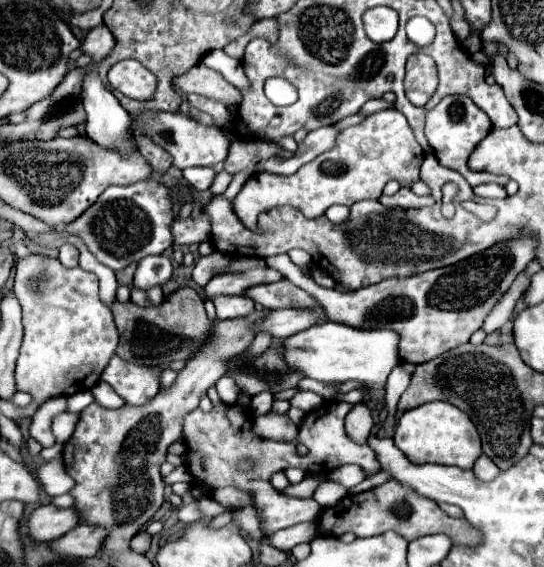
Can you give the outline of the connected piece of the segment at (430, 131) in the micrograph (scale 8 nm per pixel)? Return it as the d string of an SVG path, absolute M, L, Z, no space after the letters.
M448 95L434 109L426 111L426 139L428 139L430 147L434 149L436 159L444 167L462 173L464 179L472 187L476 187L480 183L500 183L500 185L506 183L506 177L496 177L490 173L476 173L476 171L468 169L470 153L490 133L490 129L492 129L492 123L490 123L488 115L466 95Z

